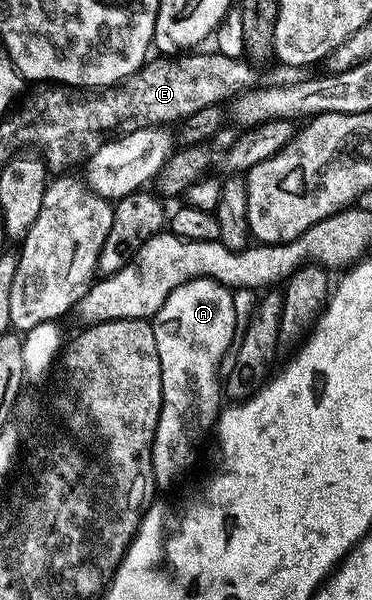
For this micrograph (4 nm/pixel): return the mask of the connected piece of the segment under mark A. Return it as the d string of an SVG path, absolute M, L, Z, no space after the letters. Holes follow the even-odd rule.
M212 278L189 280L161 304L151 322L161 360L161 412L151 449L156 487L175 482L195 458L195 442L214 427L221 409L223 357L236 341L233 293ZM220 374L220 378L219 378Z

